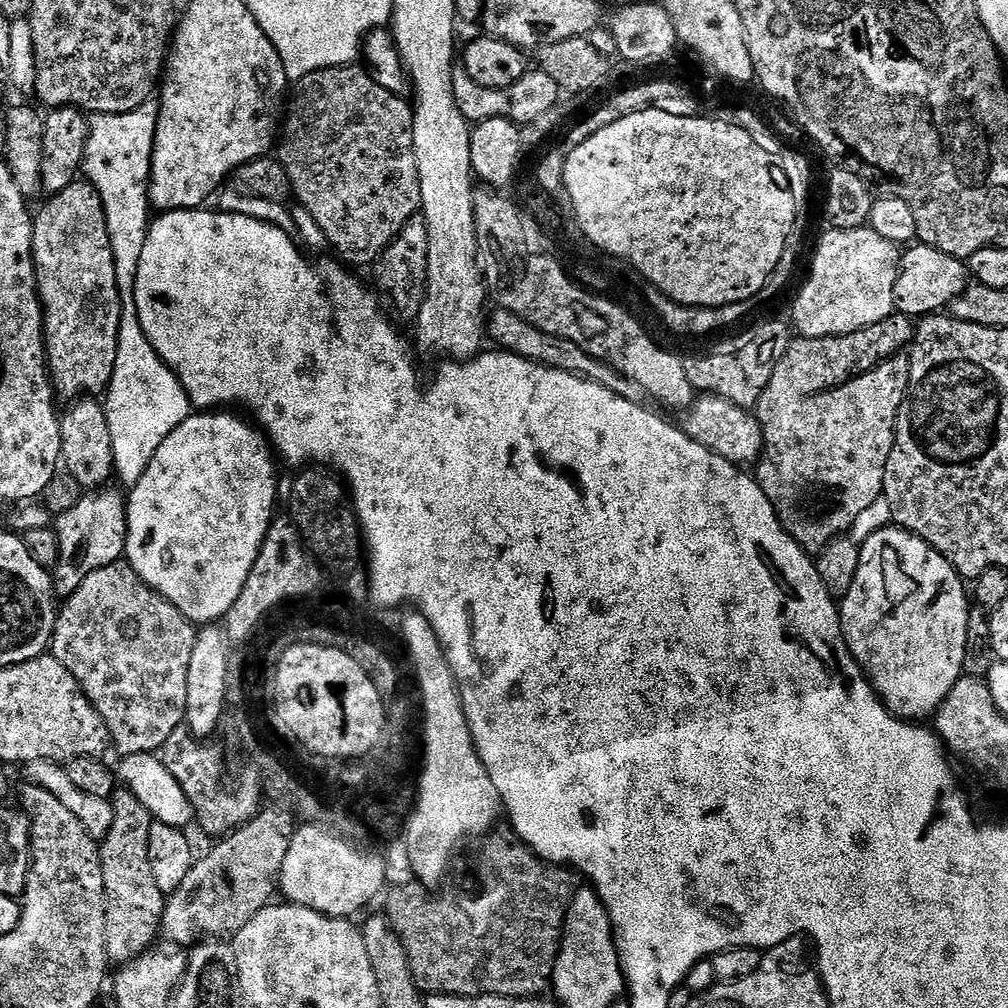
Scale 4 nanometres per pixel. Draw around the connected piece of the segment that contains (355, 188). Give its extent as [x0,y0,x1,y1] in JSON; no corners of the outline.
[274,64,422,265]

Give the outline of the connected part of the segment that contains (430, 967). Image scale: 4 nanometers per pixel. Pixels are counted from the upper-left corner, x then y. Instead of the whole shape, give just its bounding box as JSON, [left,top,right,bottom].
[387,826,578,996]

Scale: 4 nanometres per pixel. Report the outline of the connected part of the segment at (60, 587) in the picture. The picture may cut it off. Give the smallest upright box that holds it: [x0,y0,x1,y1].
[51,486,128,598]

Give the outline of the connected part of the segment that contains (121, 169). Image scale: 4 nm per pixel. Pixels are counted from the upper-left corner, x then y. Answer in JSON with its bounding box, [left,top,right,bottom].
[83,99,194,489]

